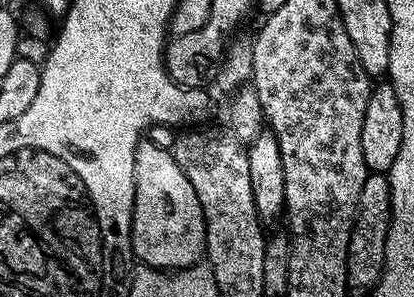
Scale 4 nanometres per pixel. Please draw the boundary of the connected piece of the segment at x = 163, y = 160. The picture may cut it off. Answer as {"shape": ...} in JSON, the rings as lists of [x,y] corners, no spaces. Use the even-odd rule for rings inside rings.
{"shape":[[[149,139],[140,140],[137,151],[135,152],[135,209],[131,213],[131,251],[136,258],[139,257],[144,266],[160,271],[186,271],[196,264],[198,257],[204,256],[207,247],[207,228],[205,227],[205,219],[203,218],[203,208],[197,199],[197,191],[193,191],[193,183],[189,183],[189,179],[185,175],[185,171],[181,171],[181,167],[177,163],[174,152],[169,149],[157,147]]]}

